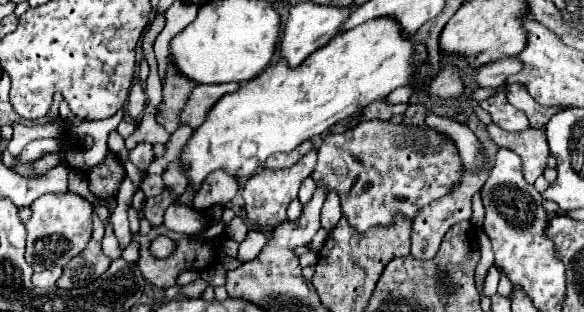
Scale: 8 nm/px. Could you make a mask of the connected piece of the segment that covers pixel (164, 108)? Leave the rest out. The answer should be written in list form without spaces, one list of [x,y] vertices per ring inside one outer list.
[[[170,63],[168,67],[168,77],[164,83],[164,99],[158,107],[156,119],[158,123],[168,131],[174,133],[178,129],[176,125],[176,113],[180,113],[180,109],[184,107],[184,101],[188,99],[188,93],[194,89],[194,81],[188,81],[186,77],[180,77],[180,73],[176,73],[176,67]]]

